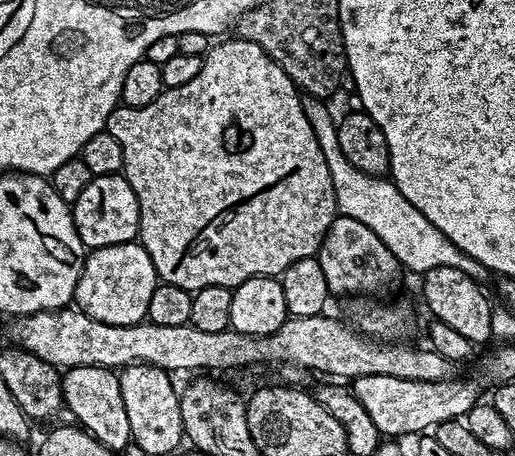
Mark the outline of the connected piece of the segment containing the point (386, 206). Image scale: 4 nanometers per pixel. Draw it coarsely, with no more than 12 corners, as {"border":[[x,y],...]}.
{"border":[[321,98],[302,111],[330,167],[337,210],[370,227],[398,265],[423,275],[489,269],[450,243],[387,176],[338,147]]}

